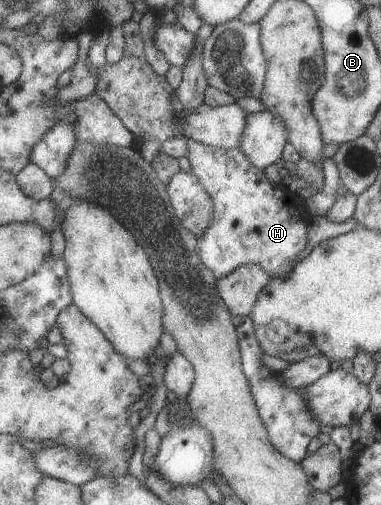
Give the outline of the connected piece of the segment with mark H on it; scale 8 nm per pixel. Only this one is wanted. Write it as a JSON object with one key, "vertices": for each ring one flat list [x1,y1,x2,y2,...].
{"vertices":[[187,139,192,172,213,199,215,217,197,239,197,253,216,278,225,277,238,267,255,263,267,275,287,276,289,265,307,247,307,225,311,215,305,200,284,183,274,183,261,168,255,167,239,148,219,149]]}

